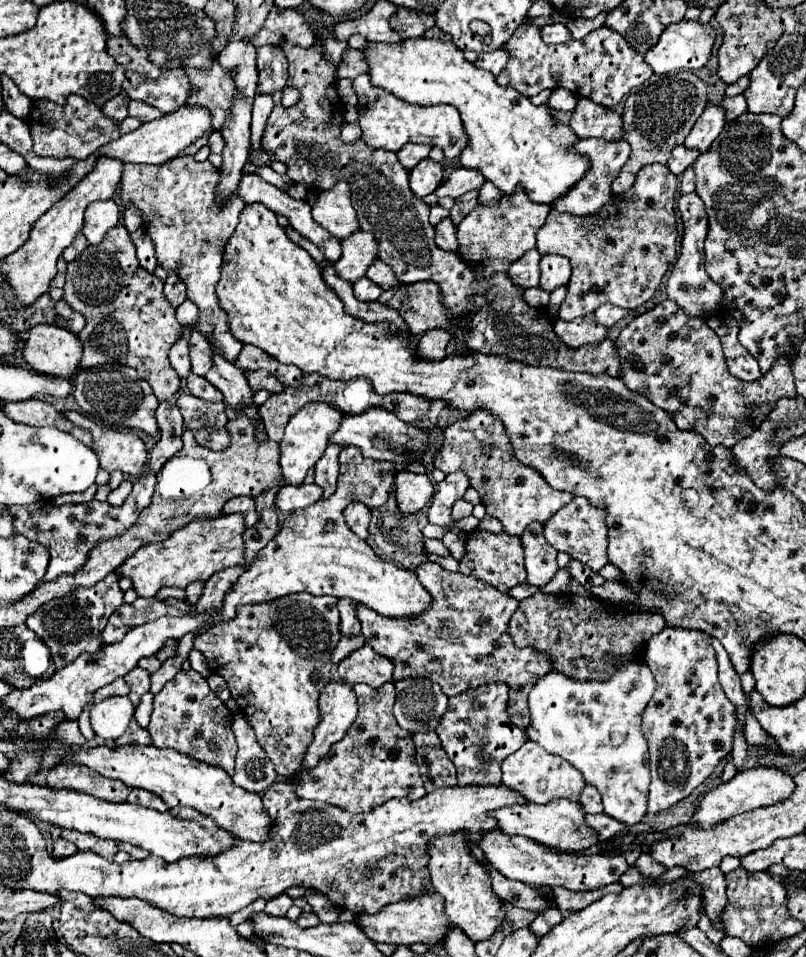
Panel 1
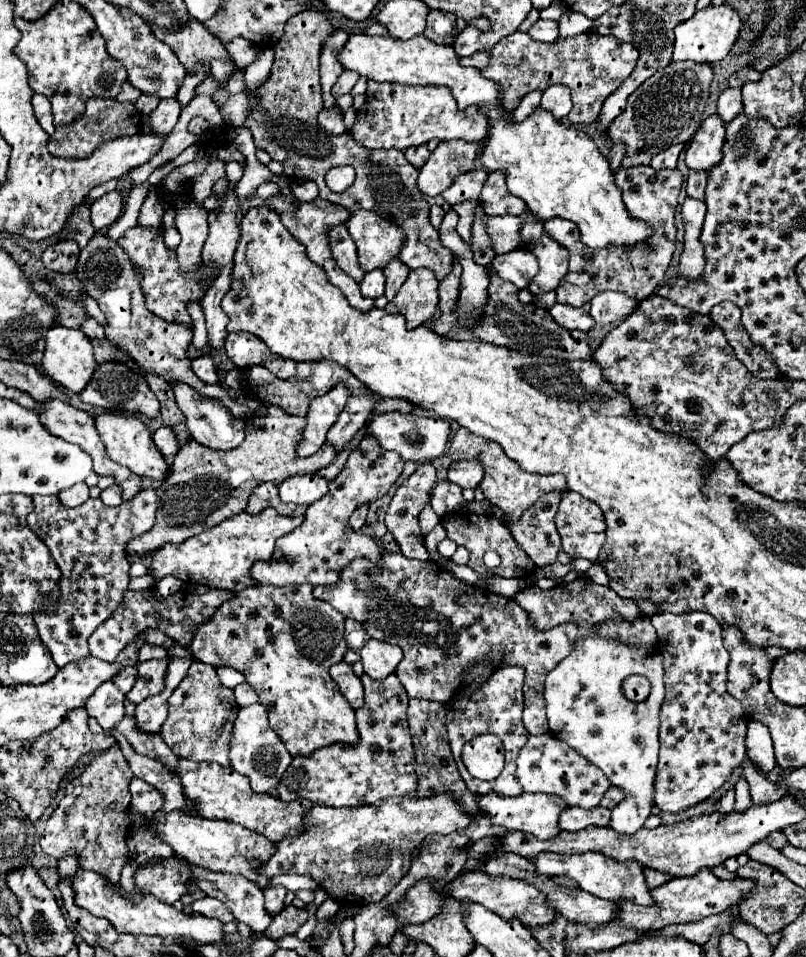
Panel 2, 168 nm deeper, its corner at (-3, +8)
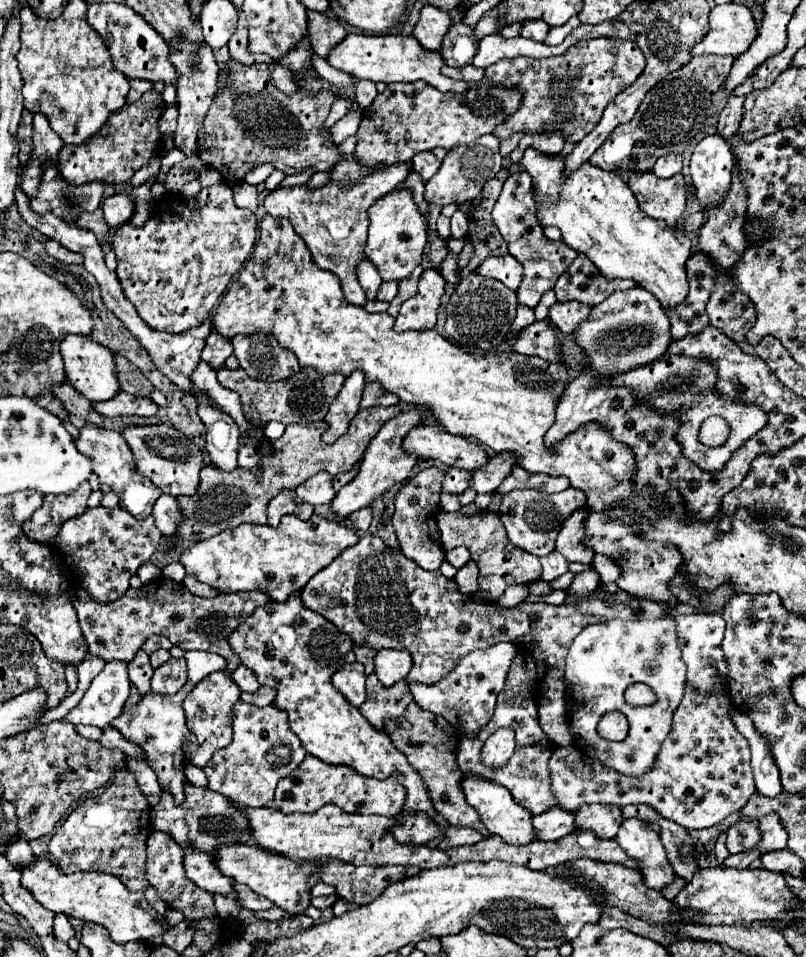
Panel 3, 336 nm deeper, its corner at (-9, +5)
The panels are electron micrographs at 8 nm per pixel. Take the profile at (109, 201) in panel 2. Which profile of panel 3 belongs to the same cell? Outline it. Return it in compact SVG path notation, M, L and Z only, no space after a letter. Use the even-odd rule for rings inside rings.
M115 194L115 196L111 196L103 202L103 212L105 212L107 224L111 228L115 228L115 226L121 226L121 224L131 220L131 216L135 212L135 206L127 196Z

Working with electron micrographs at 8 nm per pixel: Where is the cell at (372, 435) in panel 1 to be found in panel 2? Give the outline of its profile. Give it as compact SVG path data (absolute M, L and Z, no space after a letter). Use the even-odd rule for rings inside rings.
M399 411L377 413L365 427L367 427L367 433L373 435L383 449L397 451L403 457L403 461L415 461L415 463L423 463L427 459L443 455L449 441L449 423L445 419L403 415Z

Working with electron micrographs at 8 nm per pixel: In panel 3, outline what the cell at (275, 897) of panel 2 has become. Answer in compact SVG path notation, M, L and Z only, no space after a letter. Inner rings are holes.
M235 884L233 886L237 890L237 898L241 902L241 908L247 908L247 910L267 910L271 908L273 904L267 900L267 898L261 898L257 896L253 890L249 890L247 886L241 886L241 884Z

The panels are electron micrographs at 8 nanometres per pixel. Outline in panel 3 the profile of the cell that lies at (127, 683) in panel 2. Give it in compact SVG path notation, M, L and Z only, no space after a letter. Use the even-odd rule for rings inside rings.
M139 650L135 654L135 658L129 662L129 680L137 686L137 690L141 694L147 694L151 690L151 686L149 686L151 676L153 676L153 668L149 664L149 654Z

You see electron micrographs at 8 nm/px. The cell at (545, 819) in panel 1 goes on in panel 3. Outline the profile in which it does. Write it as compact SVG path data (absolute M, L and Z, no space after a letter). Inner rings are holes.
M469 774L469 776L461 778L461 788L463 788L467 804L479 812L479 818L485 824L489 834L497 834L503 838L503 842L509 842L509 844L529 844L535 840L533 826L531 826L533 816L525 814L525 810L521 810L521 806L517 806L513 802L513 798L511 798L509 790L505 790L505 786L487 782L485 778L477 778L475 774Z

